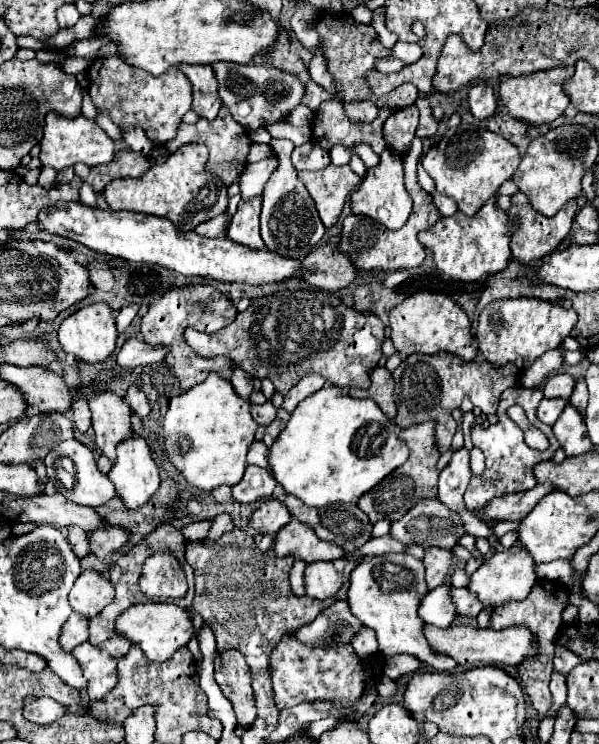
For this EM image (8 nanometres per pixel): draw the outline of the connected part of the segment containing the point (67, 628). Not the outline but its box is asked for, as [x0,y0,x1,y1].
[60,613,88,651]

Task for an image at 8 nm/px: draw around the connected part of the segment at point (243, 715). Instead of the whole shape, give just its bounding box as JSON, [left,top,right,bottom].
[214,649,256,727]

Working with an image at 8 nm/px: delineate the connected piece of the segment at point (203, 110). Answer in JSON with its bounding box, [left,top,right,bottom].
[178,65,222,121]

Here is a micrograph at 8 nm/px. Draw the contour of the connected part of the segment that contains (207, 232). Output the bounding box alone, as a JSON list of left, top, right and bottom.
[194,213,230,237]

